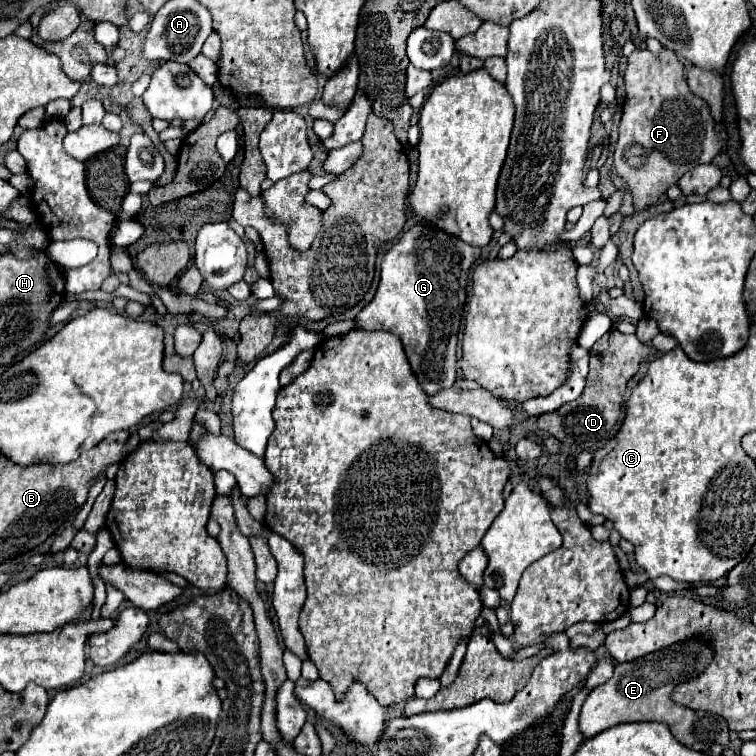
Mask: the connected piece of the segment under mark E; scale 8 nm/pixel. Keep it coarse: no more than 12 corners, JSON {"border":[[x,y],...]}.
{"border":[[687,640],[633,662],[591,690],[583,738],[623,722],[663,722],[677,742],[727,746],[721,716],[669,694],[711,660]]}

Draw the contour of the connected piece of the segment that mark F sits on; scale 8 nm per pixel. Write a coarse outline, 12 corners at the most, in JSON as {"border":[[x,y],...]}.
{"border":[[635,50],[613,154],[635,210],[721,150],[677,54]]}

